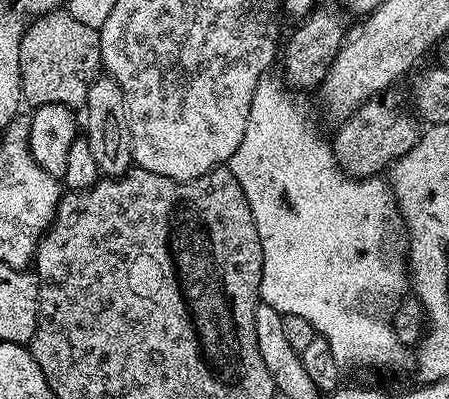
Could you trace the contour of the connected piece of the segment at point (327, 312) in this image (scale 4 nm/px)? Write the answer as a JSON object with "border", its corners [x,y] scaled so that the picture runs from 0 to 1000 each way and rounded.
{"border":[[[595,188],[570,208],[543,348],[535,348],[535,368],[526,368],[508,406],[512,434],[543,479],[579,589],[584,697],[575,739],[581,762],[626,787],[686,799],[702,837],[726,852],[735,895],[753,915],[878,915],[893,900],[900,870],[878,837],[862,787],[857,794],[842,784],[849,754],[884,757],[909,724],[900,566],[878,481],[842,439],[804,449],[773,444],[753,416],[737,356],[708,336],[679,258],[655,253],[657,226],[626,190],[610,190]]]}

